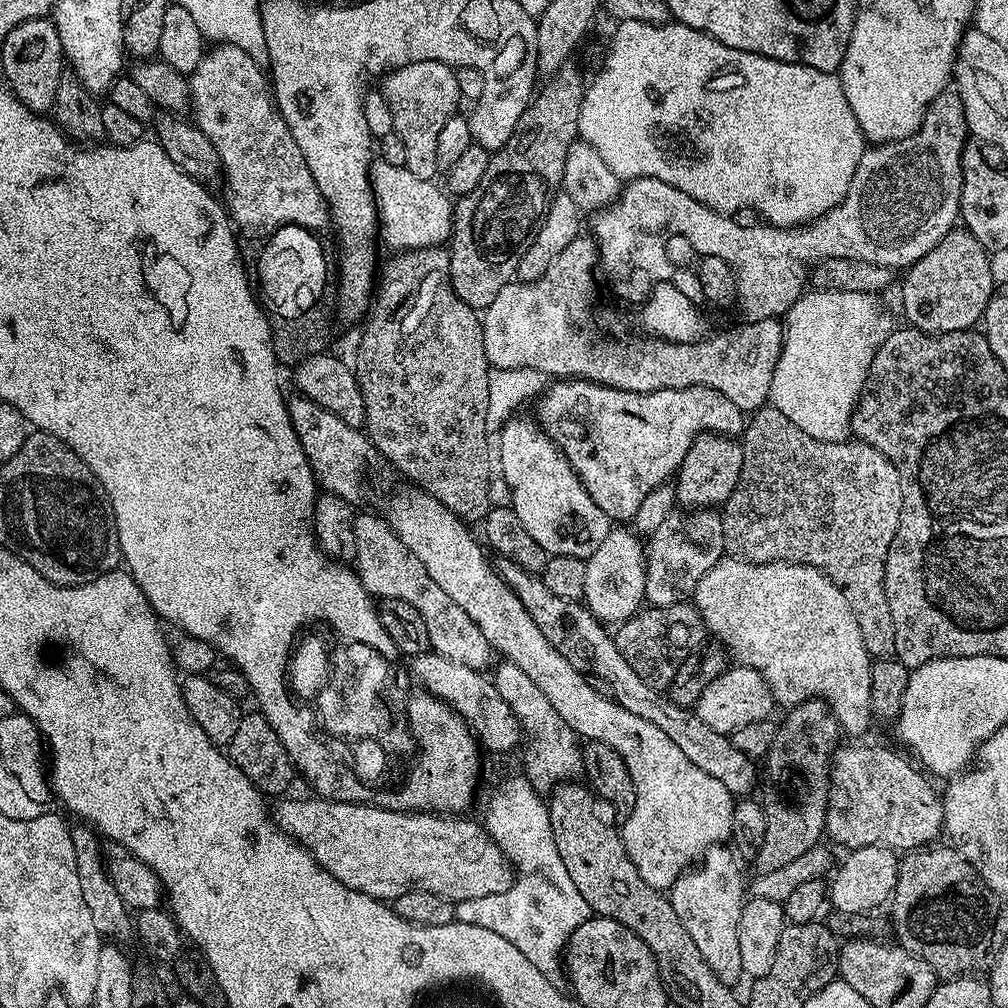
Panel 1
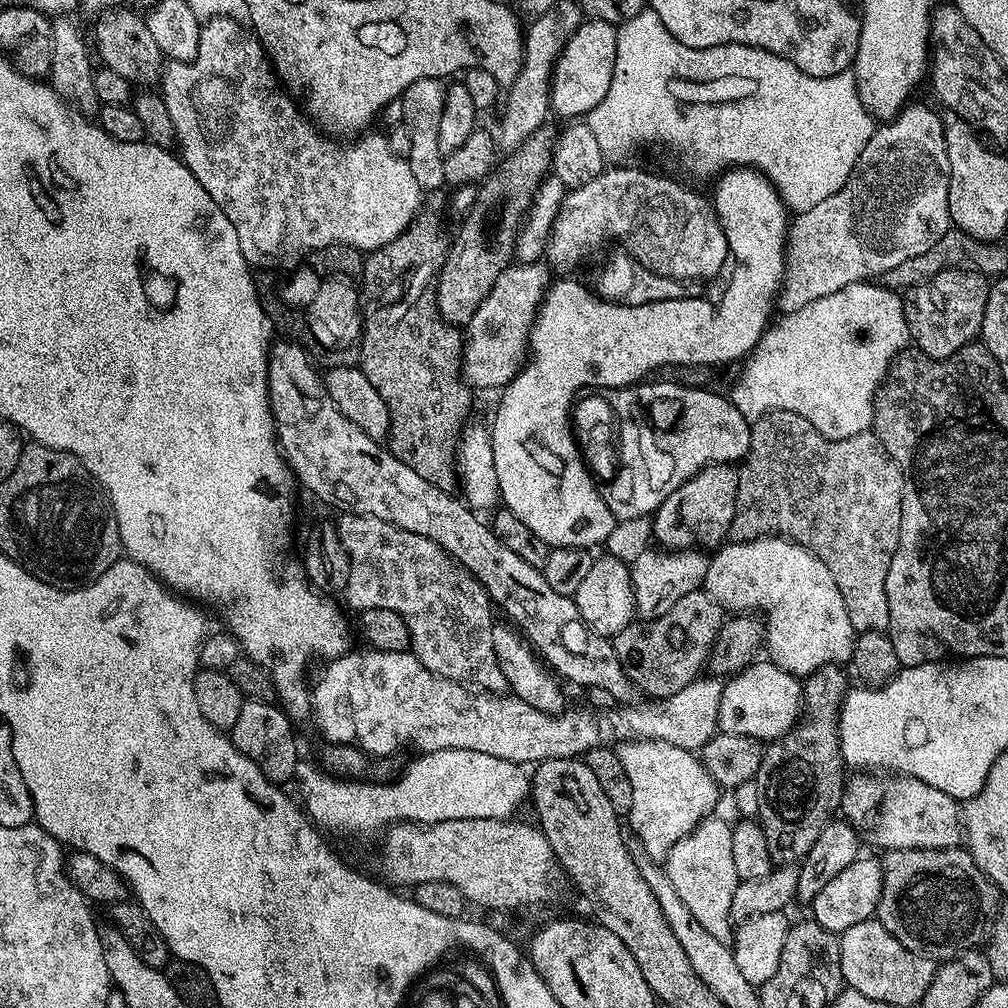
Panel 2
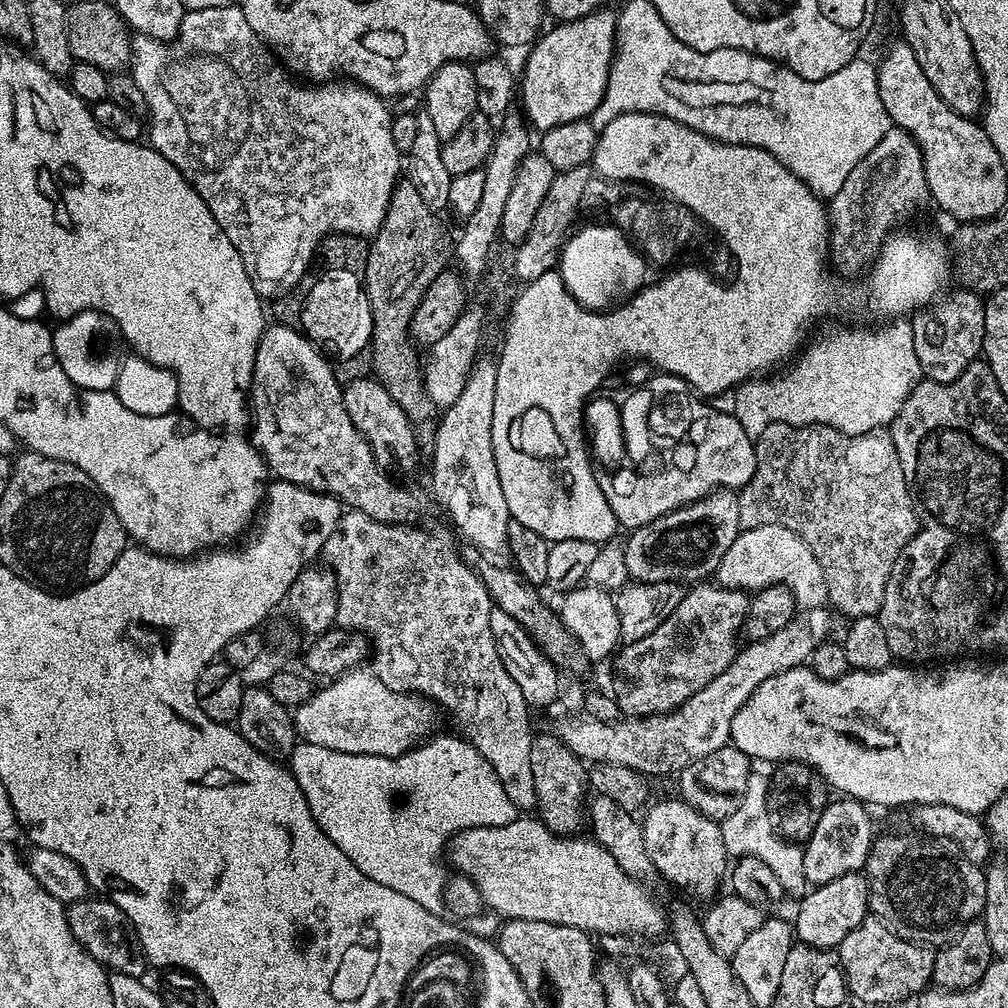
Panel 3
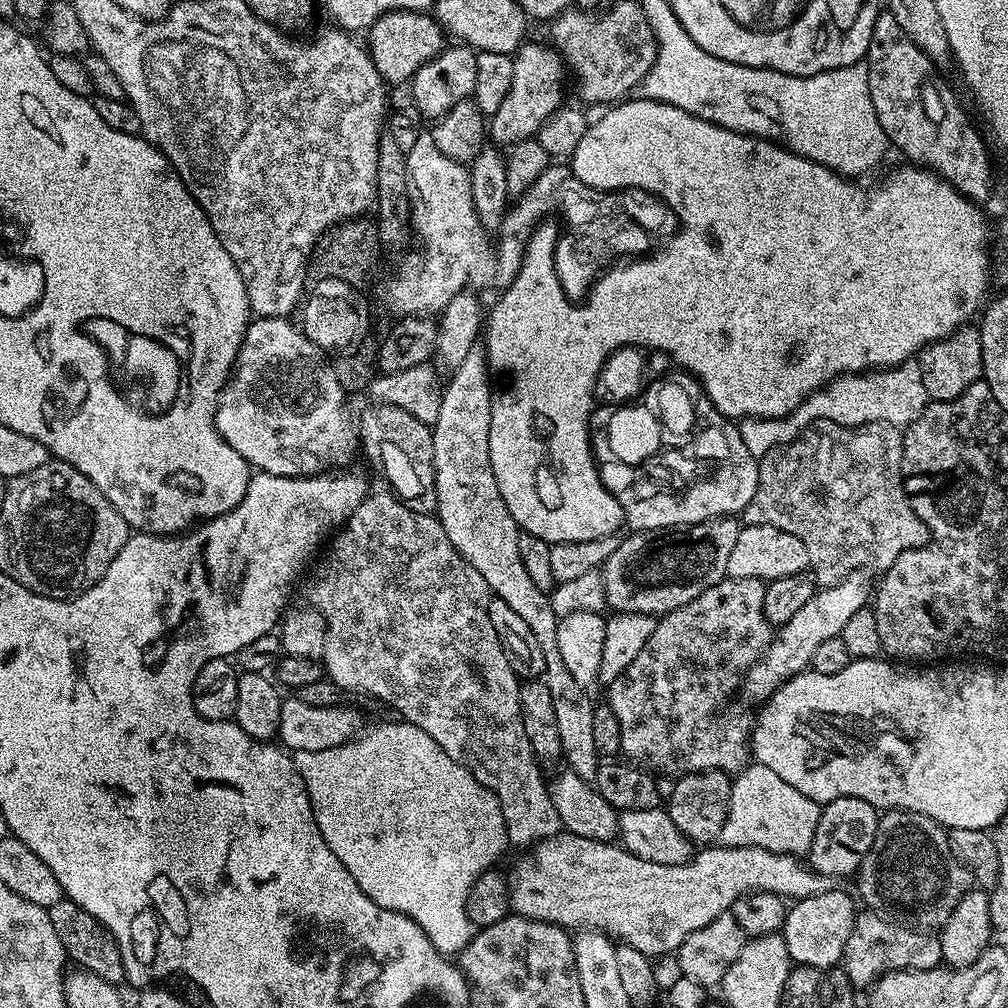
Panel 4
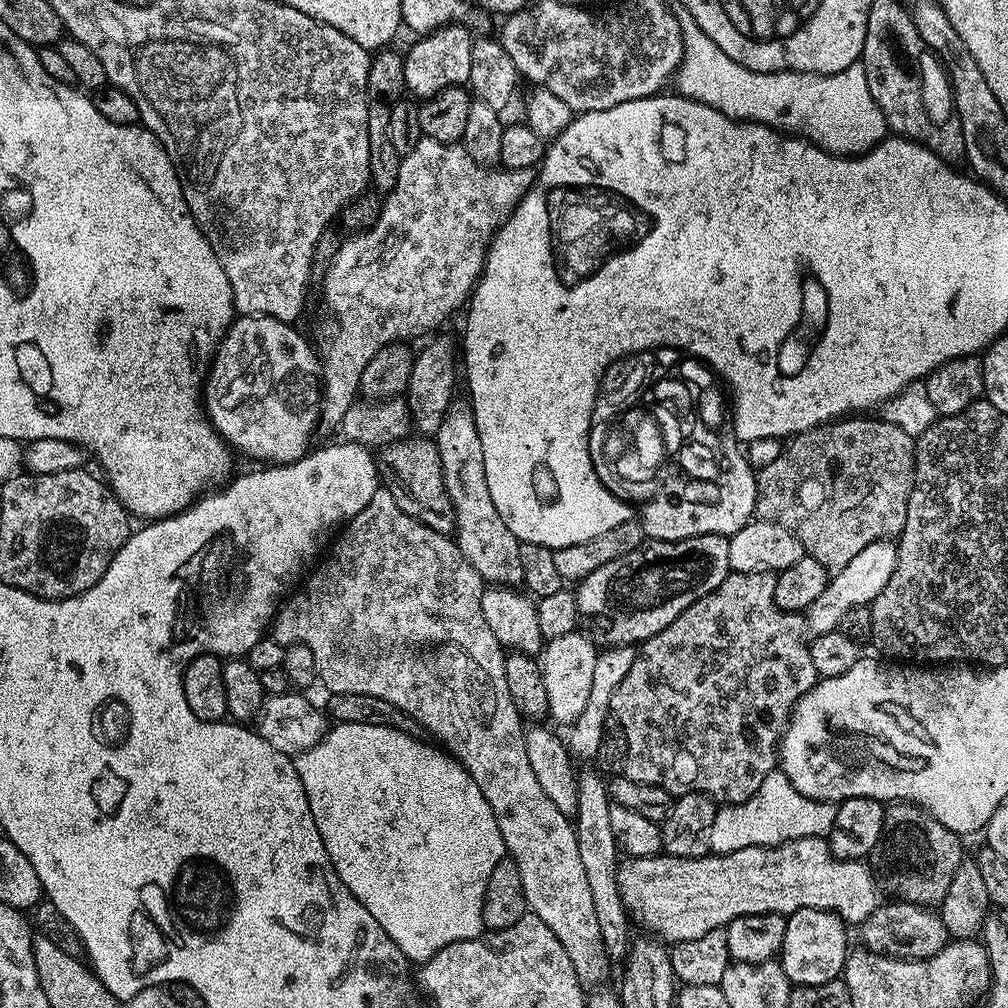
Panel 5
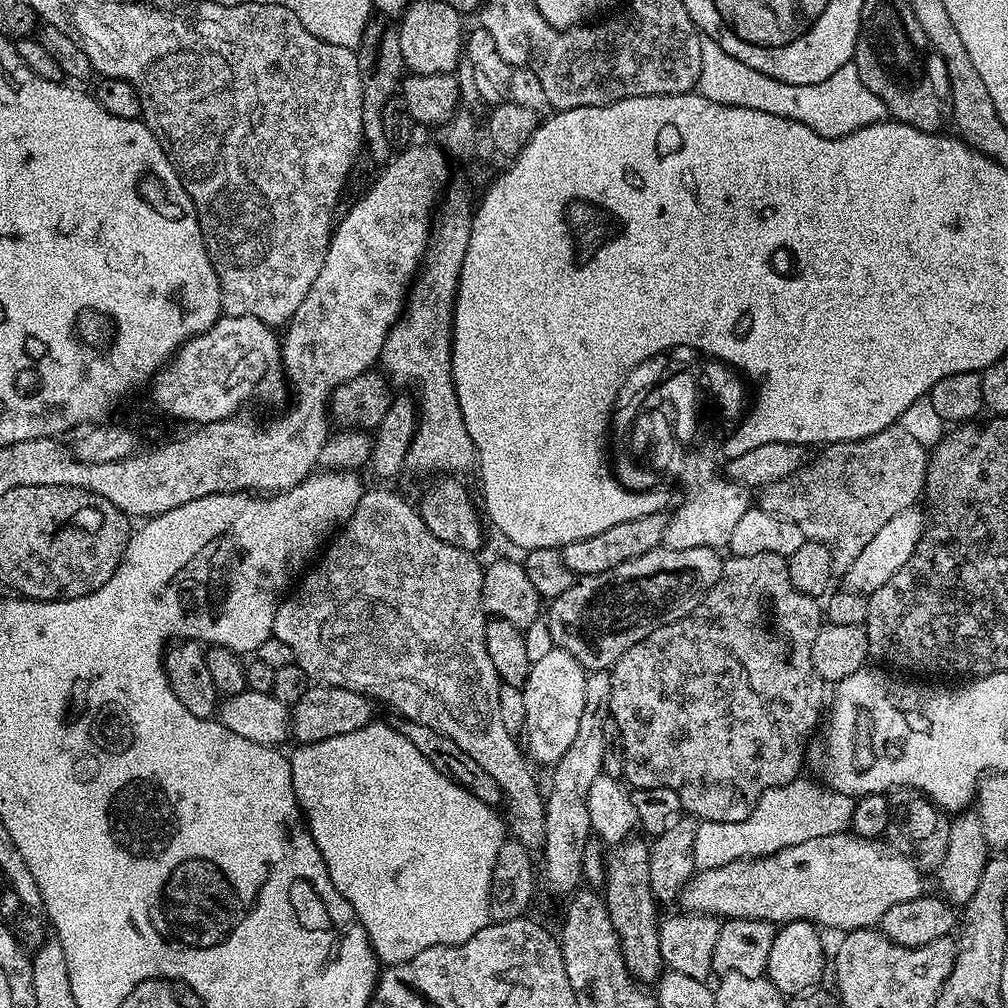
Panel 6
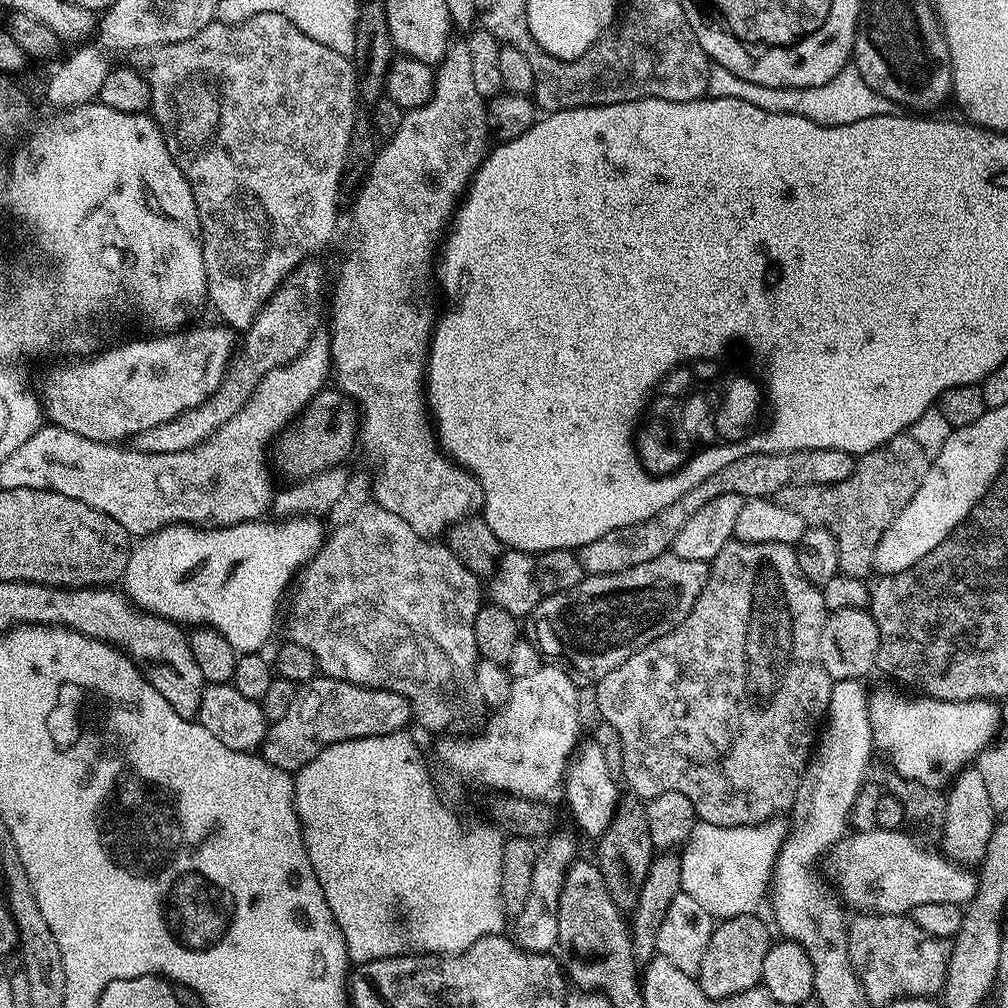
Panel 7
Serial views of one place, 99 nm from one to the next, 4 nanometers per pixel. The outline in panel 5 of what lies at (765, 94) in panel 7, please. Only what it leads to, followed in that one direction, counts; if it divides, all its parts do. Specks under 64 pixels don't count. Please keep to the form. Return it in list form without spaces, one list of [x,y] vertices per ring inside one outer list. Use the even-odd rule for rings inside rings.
[[[676,2],[671,5],[674,18],[678,18],[678,26],[682,30],[684,43],[684,61],[674,77],[675,91],[688,100],[702,102],[732,120],[749,124],[765,124],[767,128],[775,128],[781,134],[791,134],[817,144],[822,150],[831,152],[833,156],[858,156],[869,152],[889,135],[890,129],[878,102],[870,94],[870,86],[866,83],[866,70],[863,63],[857,62],[846,66],[838,74],[815,76],[813,72],[755,72],[730,58],[726,50],[722,50],[694,22],[690,10]]]

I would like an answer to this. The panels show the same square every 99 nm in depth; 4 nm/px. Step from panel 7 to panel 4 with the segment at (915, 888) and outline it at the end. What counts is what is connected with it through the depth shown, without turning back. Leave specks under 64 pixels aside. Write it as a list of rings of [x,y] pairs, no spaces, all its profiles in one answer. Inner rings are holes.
[[[561,830],[531,849],[532,860],[520,860],[508,876],[508,902],[511,911],[531,920],[558,924],[565,930],[595,930],[617,941],[634,946],[649,958],[675,953],[694,930],[702,930],[714,918],[729,911],[734,901],[751,892],[769,892],[775,896],[804,900],[825,891],[825,877],[819,876],[799,855],[771,852],[762,848],[704,846],[684,864],[646,862],[627,852],[616,842],[591,840]]]

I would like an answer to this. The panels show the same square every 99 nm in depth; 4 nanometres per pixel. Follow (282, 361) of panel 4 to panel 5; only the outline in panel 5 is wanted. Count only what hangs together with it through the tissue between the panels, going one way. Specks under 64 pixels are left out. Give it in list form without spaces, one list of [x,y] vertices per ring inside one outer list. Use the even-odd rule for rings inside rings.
[[[237,315],[233,319],[228,332],[216,345],[216,351],[206,369],[206,375],[202,381],[202,407],[208,417],[212,427],[220,433],[221,437],[233,449],[235,447],[240,452],[245,452],[248,456],[260,460],[256,462],[267,462],[272,466],[283,466],[293,464],[296,460],[300,460],[309,451],[310,445],[313,443],[312,431],[317,431],[320,423],[320,397],[322,395],[322,377],[320,375],[320,361],[317,353],[314,351],[313,345],[304,341],[304,336],[300,332],[295,332],[291,323],[283,320],[275,320],[269,316],[241,316]]]

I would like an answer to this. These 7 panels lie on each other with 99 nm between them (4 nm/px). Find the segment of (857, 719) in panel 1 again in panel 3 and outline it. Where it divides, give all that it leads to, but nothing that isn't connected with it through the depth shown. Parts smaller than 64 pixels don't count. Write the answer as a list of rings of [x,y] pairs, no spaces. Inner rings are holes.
[[[781,524],[745,528],[738,538],[726,550],[726,555],[714,573],[715,583],[724,588],[743,588],[759,590],[771,584],[785,584],[794,594],[796,607],[800,610],[823,608],[829,603],[826,578],[822,574],[822,566],[818,566],[818,558],[794,534],[794,530],[786,530]]]

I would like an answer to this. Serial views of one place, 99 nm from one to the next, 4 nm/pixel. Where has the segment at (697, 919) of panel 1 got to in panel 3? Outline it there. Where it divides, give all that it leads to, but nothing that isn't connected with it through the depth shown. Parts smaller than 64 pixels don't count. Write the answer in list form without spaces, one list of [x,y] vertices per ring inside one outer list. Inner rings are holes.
[[[679,798],[654,804],[643,813],[642,829],[646,854],[650,854],[657,873],[661,877],[664,875],[672,884],[696,884],[698,891],[712,893],[722,874],[727,873],[730,860],[721,836],[720,824],[709,816],[703,816]]]

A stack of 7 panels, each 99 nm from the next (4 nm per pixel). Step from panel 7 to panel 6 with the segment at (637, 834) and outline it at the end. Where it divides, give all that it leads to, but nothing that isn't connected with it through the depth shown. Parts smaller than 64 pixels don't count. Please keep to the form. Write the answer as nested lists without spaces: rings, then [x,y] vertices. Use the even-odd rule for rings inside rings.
[[[639,838],[624,840],[620,844],[611,845],[607,849],[606,859],[604,861],[604,883],[602,885],[602,895],[604,905],[610,914],[610,922],[614,922],[614,934],[618,934],[620,950],[619,959],[624,959],[624,964],[628,967],[628,972],[636,980],[641,980],[641,985],[655,985],[659,981],[666,965],[662,958],[660,949],[660,920],[656,916],[656,907],[658,902],[650,890],[650,862],[648,861],[647,843],[643,844]]]

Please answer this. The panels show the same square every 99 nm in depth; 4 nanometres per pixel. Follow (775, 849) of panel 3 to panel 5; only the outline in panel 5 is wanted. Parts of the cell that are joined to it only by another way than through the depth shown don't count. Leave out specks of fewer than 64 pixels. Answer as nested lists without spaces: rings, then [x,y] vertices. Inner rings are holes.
[[[777,770],[766,776],[762,785],[746,802],[723,805],[717,809],[710,828],[710,844],[712,852],[720,855],[758,843],[768,847],[806,836],[827,837],[829,830],[833,828],[835,817],[835,803],[801,794],[784,772]]]

